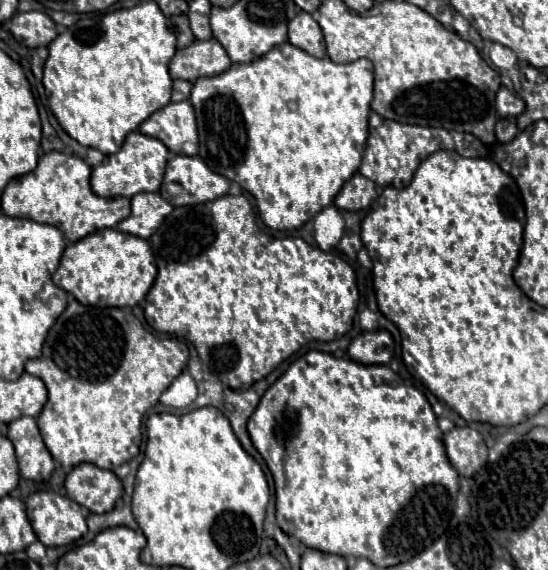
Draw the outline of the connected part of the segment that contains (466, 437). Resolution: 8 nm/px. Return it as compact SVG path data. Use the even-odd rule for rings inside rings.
M464 426L464 428L454 428L444 434L444 446L448 452L448 458L452 466L458 470L460 476L474 476L488 460L488 448L484 444L484 438Z

